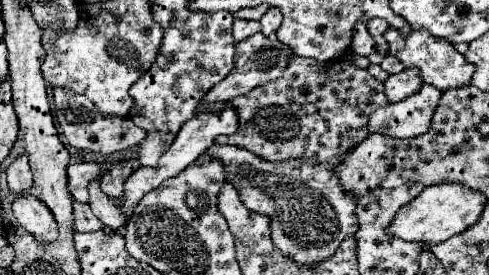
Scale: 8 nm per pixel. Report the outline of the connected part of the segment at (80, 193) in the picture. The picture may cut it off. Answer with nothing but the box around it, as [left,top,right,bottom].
[68,163,104,203]

